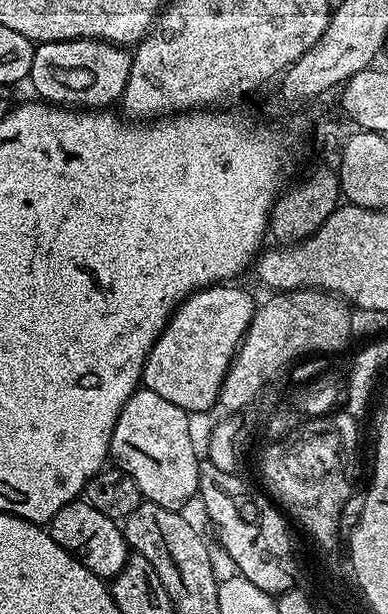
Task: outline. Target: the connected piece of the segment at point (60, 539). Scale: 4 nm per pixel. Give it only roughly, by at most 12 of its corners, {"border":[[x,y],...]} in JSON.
{"border":[[86,500],[49,521],[53,542],[93,574],[113,578],[129,545]]}

